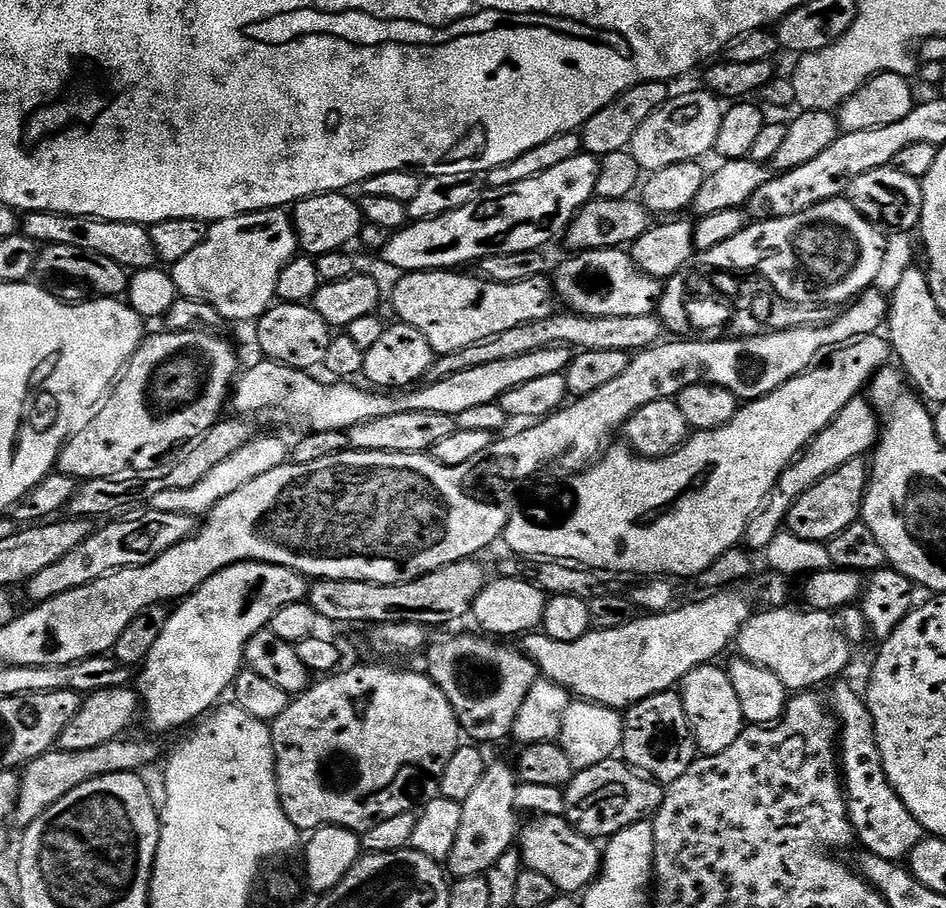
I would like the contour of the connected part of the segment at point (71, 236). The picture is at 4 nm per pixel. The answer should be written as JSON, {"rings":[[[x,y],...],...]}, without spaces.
{"rings":[[[30,212],[23,217],[22,232],[37,246],[78,246],[87,252],[97,252],[106,258],[114,258],[114,262],[129,270],[154,268],[158,264],[154,242],[150,242],[148,228],[143,224],[95,220],[93,216],[71,216],[57,212]]]}

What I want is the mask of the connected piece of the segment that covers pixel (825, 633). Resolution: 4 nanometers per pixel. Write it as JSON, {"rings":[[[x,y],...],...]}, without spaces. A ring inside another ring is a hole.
{"rings":[[[792,607],[769,608],[749,616],[736,636],[734,648],[740,651],[737,652],[739,659],[770,670],[785,688],[797,693],[820,686],[816,684],[827,685],[844,674],[852,660],[854,648],[833,613],[799,612]]]}

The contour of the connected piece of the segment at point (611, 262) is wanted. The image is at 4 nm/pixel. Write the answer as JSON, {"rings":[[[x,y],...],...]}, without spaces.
{"rings":[[[623,247],[599,248],[569,257],[554,275],[554,291],[571,311],[598,318],[638,318],[638,314],[650,316],[659,309],[665,285],[642,271]]]}

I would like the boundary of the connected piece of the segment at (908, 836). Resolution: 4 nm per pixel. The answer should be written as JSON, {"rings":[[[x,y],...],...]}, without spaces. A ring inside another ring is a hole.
{"rings":[[[844,678],[837,679],[828,690],[826,703],[840,723],[838,763],[842,769],[844,801],[848,803],[848,817],[855,839],[861,844],[859,847],[863,851],[878,854],[878,858],[907,861],[914,846],[918,846],[926,838],[926,833],[918,818],[910,814],[910,810],[888,781],[868,701],[861,693],[859,696]]]}

